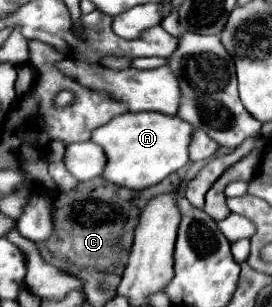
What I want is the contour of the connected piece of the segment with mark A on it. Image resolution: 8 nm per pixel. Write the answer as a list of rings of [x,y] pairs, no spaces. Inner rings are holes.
[[[144,111],[114,117],[92,133],[92,141],[98,143],[108,157],[108,165],[104,171],[106,179],[112,179],[112,183],[120,187],[144,189],[160,183],[164,177],[182,169],[190,161],[188,145],[192,141],[192,133],[194,127],[178,115]]]

